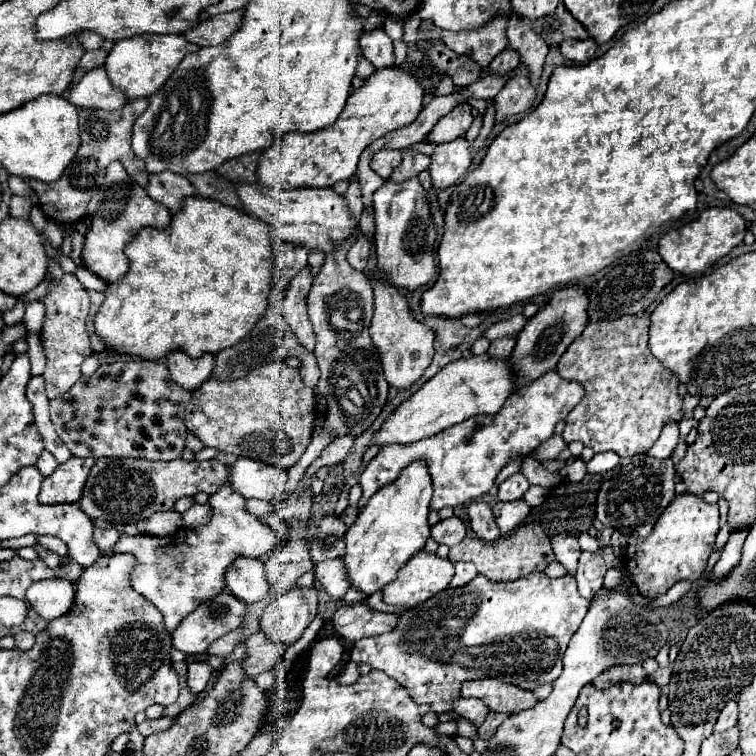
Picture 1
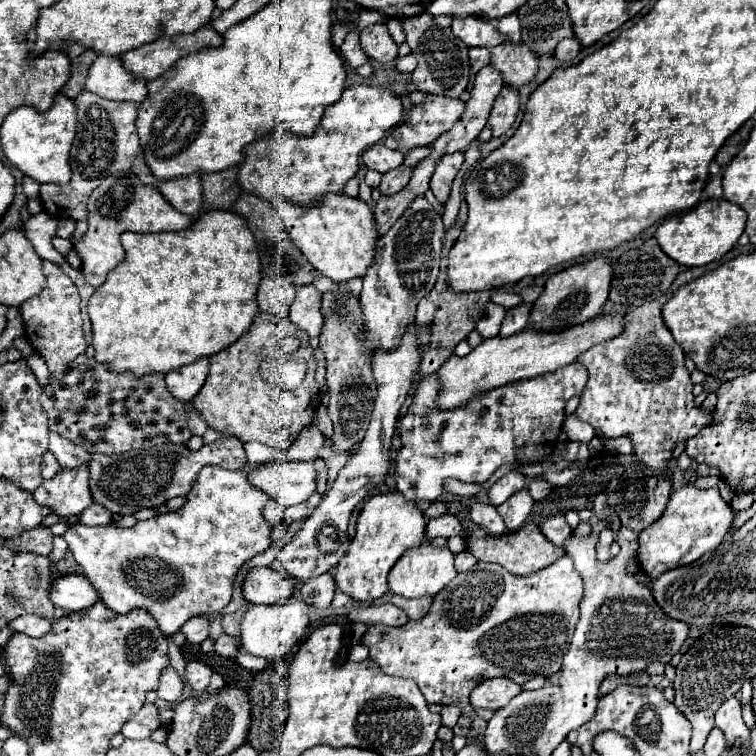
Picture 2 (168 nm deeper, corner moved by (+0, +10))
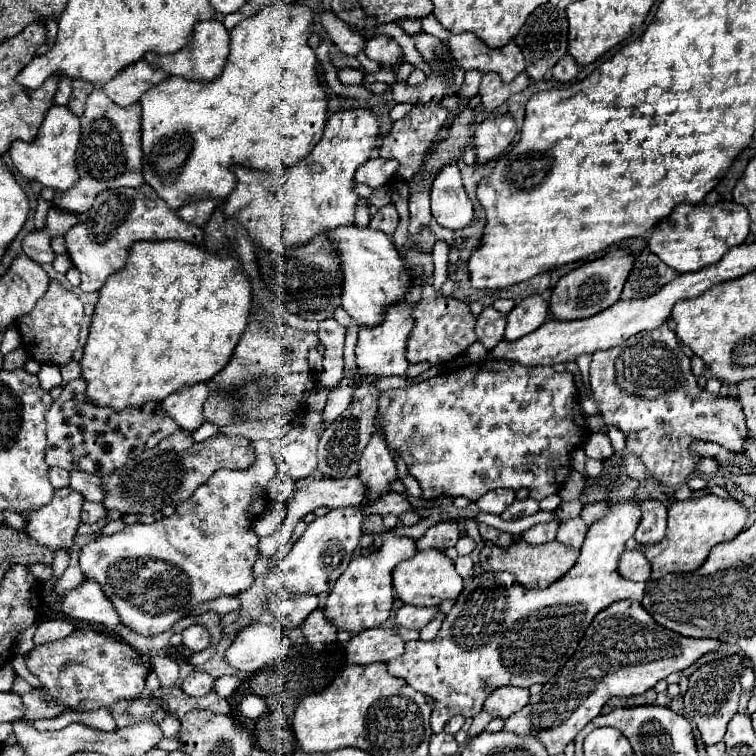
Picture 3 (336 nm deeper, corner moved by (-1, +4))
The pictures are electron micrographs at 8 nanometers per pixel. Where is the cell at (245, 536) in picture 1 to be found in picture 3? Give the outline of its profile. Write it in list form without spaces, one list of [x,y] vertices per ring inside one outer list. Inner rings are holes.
[[[257,450],[257,460],[251,468],[217,470],[203,486],[193,492],[187,502],[177,506],[173,516],[151,524],[131,524],[117,534],[95,538],[81,548],[79,566],[87,578],[101,584],[123,626],[141,636],[167,632],[179,620],[189,616],[199,604],[221,596],[235,596],[253,584],[253,564],[259,554],[259,536],[253,532],[253,518],[249,510],[255,498],[267,492],[267,486],[275,478],[275,474],[277,470],[271,452]]]

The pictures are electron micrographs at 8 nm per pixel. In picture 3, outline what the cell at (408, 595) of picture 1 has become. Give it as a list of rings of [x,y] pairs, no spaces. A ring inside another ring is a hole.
[[[419,550],[413,558],[403,560],[393,570],[393,590],[397,598],[413,606],[439,606],[445,600],[455,600],[463,590],[463,580],[457,574],[453,560],[447,558],[441,550]]]

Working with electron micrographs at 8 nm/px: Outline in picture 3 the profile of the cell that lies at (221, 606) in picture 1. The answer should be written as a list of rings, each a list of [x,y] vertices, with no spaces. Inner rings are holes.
[[[195,624],[195,626],[189,626],[187,630],[183,630],[183,644],[187,648],[191,648],[193,652],[205,650],[211,644],[207,628],[201,626],[201,624]]]

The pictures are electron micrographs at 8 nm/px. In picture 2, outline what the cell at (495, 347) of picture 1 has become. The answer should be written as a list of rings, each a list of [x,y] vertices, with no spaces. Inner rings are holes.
[[[518,304],[518,306],[510,308],[506,318],[504,318],[504,322],[502,322],[500,336],[508,338],[508,336],[516,334],[518,330],[526,328],[528,326],[528,318],[530,318],[530,310],[532,310],[532,304]]]

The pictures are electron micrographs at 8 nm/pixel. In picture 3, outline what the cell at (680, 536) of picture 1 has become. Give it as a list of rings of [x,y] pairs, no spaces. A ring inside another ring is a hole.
[[[705,494],[701,498],[677,500],[669,506],[669,526],[667,534],[655,546],[639,546],[651,564],[651,578],[657,580],[669,572],[693,572],[697,570],[719,542],[735,538],[747,522],[747,510],[737,500],[723,500],[715,494]]]

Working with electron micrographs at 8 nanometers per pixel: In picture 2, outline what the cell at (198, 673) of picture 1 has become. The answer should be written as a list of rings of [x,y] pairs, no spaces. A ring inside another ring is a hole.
[[[194,660],[194,662],[188,662],[186,666],[186,682],[196,690],[196,692],[202,692],[208,688],[210,684],[210,676],[212,676],[212,668]]]

